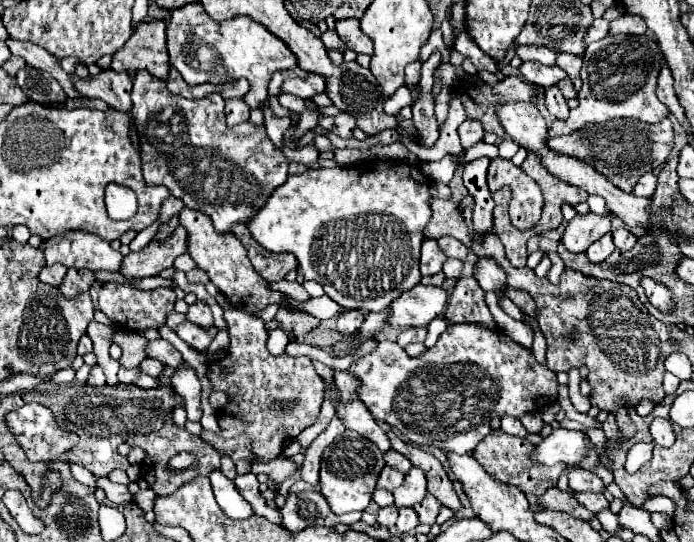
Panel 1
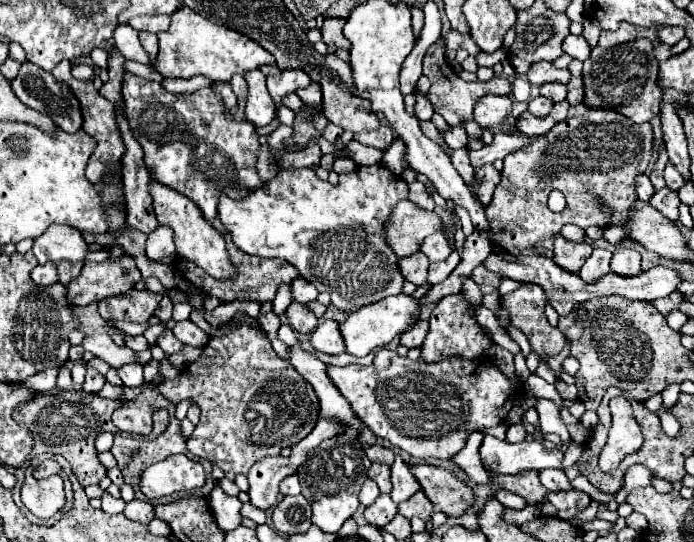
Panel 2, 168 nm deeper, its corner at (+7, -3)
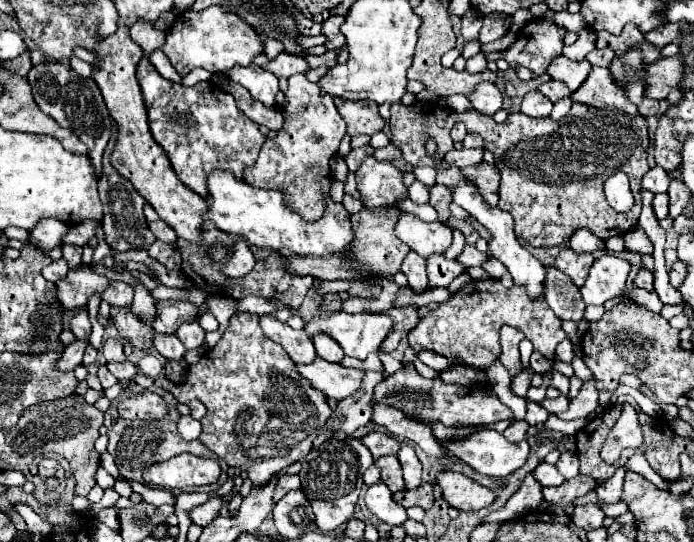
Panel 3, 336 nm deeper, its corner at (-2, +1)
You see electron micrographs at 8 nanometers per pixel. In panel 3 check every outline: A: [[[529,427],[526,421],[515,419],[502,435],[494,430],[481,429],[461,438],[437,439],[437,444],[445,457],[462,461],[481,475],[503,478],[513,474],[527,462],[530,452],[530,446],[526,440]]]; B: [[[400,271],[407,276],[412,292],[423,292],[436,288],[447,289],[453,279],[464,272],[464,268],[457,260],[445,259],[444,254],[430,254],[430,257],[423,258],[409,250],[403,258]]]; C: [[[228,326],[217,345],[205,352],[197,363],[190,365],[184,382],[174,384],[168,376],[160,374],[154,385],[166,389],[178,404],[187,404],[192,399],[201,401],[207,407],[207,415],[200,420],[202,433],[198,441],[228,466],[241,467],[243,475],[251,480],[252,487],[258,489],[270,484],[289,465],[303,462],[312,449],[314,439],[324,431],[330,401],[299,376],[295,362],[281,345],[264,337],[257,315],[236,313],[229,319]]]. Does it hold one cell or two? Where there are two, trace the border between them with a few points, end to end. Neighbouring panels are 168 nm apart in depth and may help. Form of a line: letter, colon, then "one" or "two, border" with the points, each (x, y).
A: two, border (502, 436), (511, 442), (525, 440)
B: two, border (426, 258), (426, 286), (428, 289)
C: one

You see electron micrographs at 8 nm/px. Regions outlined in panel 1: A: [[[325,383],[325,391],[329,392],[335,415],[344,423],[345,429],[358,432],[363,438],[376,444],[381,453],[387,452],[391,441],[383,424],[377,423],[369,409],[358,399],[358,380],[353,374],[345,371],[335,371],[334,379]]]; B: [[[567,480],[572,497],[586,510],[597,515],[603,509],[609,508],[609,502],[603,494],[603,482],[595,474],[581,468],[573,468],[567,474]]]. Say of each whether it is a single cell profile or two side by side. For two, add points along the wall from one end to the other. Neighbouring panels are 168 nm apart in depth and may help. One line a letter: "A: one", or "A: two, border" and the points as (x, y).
A: two, border (334, 378), (334, 384), (343, 401), (349, 401), (354, 397), (357, 398)
B: two, border (602, 491), (587, 491), (572, 492)

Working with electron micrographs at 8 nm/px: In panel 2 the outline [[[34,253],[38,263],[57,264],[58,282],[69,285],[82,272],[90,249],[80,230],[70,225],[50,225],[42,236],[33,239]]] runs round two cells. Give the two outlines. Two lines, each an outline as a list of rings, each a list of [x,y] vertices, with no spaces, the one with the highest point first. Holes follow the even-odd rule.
[[[50,225],[42,236],[33,241],[31,251],[41,265],[61,264],[61,261],[84,262],[90,253],[82,232],[70,225]]]
[[[61,261],[61,264],[57,264],[58,282],[65,286],[69,285],[80,275],[83,266],[84,262]]]

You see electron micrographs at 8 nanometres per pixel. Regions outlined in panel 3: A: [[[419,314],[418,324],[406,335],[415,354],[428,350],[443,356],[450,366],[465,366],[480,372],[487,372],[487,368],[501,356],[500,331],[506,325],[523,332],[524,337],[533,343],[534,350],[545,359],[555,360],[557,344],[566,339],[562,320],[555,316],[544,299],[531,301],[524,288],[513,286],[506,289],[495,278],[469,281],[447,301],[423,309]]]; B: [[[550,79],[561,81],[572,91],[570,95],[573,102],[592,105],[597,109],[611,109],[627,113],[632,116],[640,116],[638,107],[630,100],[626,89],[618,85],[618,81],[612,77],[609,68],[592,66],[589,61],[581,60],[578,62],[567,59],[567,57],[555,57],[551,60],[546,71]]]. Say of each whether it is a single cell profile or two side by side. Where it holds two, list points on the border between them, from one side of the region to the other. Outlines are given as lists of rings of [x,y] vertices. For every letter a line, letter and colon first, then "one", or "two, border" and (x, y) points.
A: one
B: two, border (592, 66), (586, 79), (572, 92)

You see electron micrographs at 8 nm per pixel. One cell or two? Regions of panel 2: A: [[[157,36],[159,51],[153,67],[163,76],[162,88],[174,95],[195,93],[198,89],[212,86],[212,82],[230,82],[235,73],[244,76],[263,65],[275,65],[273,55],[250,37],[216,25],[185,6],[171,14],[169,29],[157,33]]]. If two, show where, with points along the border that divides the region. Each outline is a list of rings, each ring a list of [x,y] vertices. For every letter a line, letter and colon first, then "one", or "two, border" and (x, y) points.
A: two, border (163, 77), (190, 78), (194, 75), (202, 75), (207, 76), (213, 81)

